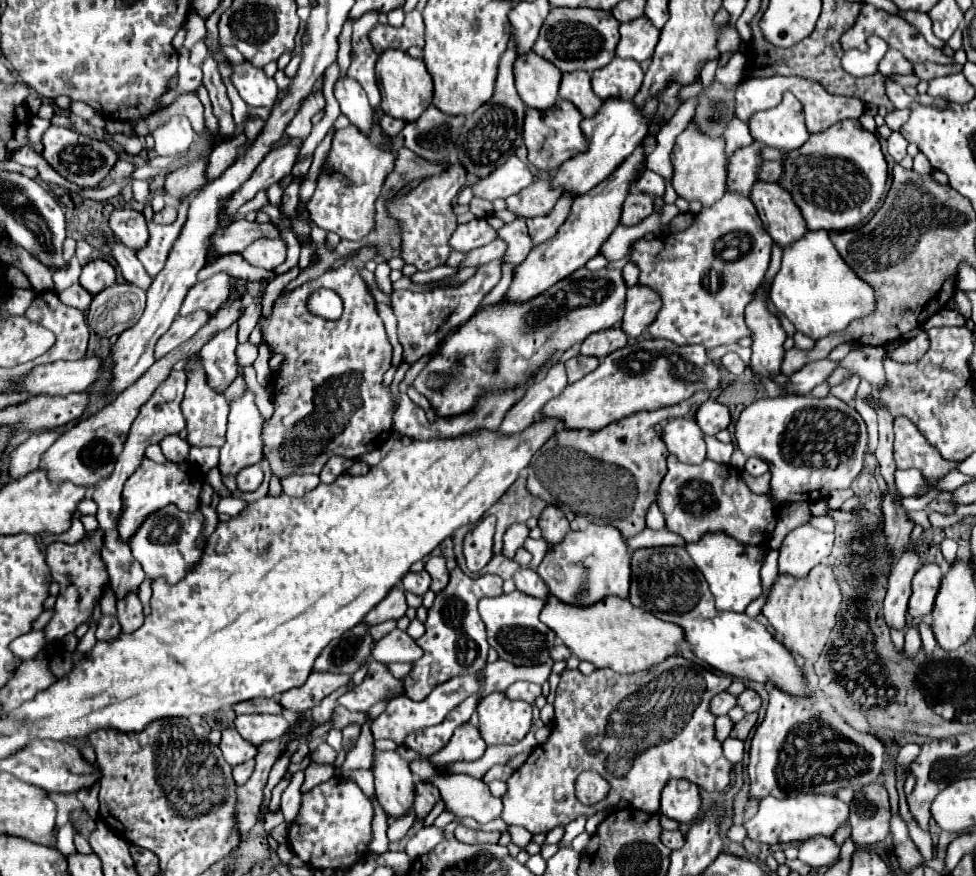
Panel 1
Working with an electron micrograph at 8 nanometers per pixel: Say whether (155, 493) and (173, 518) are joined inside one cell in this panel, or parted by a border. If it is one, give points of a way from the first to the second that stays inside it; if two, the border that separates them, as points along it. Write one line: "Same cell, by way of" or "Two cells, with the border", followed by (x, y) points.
Two cells, with the border (136, 534), (139, 526), (142, 526), (142, 523), (152, 513), (168, 505), (175, 505), (178, 509), (188, 513), (195, 513), (200, 510)

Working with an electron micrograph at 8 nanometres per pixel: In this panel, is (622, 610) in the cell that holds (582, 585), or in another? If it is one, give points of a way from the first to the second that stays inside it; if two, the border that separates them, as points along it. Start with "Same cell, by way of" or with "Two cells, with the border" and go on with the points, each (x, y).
Two cells, with the border (550, 595), (563, 601), (563, 604), (580, 607), (597, 604), (598, 601), (607, 596), (628, 598)

